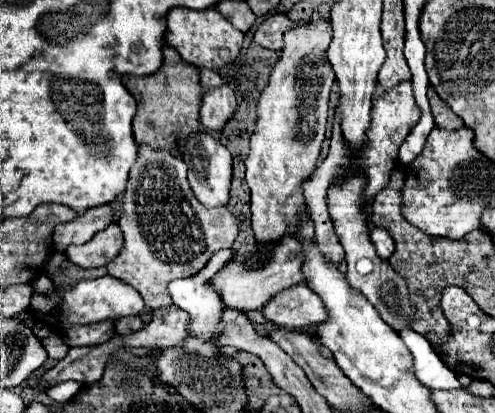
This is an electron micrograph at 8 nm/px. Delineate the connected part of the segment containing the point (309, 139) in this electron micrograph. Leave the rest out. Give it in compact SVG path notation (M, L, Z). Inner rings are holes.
M316 20L306 26L298 24L296 28L288 30L284 34L282 56L274 66L270 82L258 100L258 122L250 138L250 154L246 158L246 182L252 192L252 232L258 242L276 242L276 238L284 238L284 234L296 236L302 226L306 214L302 184L312 176L316 160L320 156L328 118L328 94L336 80L334 70L326 58L330 40L332 28L324 20Z

